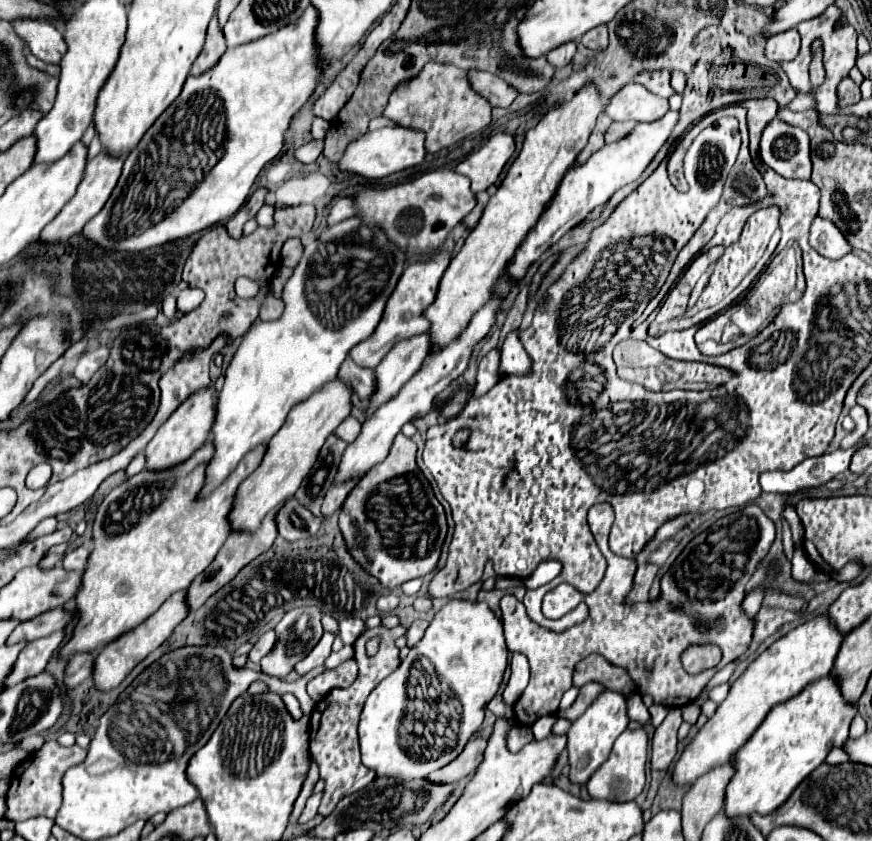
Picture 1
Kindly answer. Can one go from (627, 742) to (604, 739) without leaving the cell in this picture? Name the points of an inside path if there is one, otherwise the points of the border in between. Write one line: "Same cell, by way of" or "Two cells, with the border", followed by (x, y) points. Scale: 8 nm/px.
Two cells, with the border (586, 785), (588, 784), (590, 777), (594, 775), (594, 773), (609, 759), (610, 753), (612, 752), (616, 739), (627, 728)

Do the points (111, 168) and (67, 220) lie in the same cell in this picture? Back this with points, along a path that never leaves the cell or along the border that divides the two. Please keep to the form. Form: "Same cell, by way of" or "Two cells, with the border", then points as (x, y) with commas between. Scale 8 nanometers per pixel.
Same cell, by way of (86, 191)

